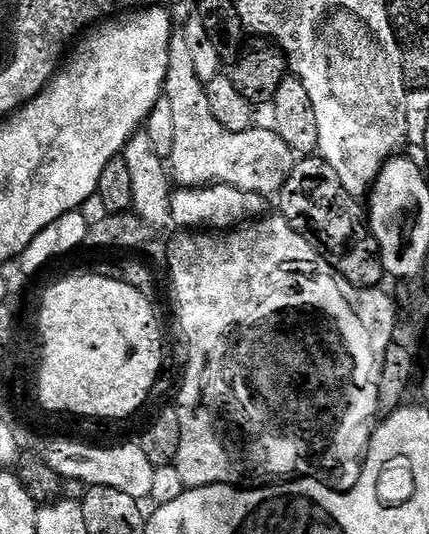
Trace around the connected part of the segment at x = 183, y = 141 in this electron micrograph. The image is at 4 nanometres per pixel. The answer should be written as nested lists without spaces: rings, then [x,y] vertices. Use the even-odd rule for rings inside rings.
[[[181,32],[172,33],[169,40],[169,72],[163,93],[173,112],[173,152],[169,159],[169,174],[176,183],[179,181],[180,187],[214,184],[264,196],[278,195],[289,172],[295,167],[296,155],[274,129],[250,128],[231,132],[221,126],[209,108],[205,83],[197,76],[189,43]]]

